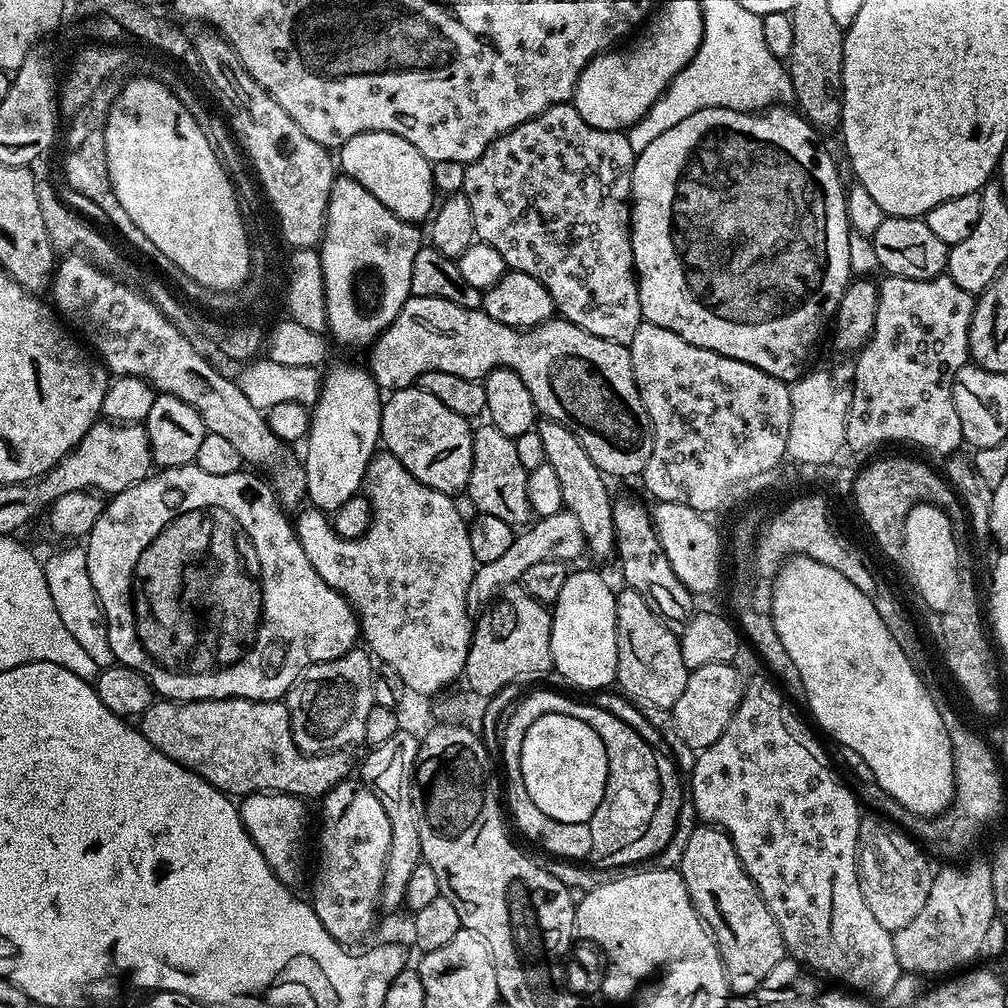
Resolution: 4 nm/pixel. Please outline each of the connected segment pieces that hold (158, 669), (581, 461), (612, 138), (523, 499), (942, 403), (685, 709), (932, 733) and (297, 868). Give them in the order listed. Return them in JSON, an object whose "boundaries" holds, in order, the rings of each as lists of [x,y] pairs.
{"boundaries":[[[[195,462],[184,464],[181,468],[161,468],[134,486],[115,493],[105,503],[98,522],[94,522],[92,532],[86,537],[86,551],[90,582],[94,582],[94,590],[104,610],[110,650],[114,650],[117,661],[135,672],[141,672],[166,700],[278,700],[287,697],[293,684],[303,677],[310,665],[333,660],[357,647],[360,626],[356,611],[345,596],[318,578],[288,516],[289,513],[280,507],[271,483],[263,475],[252,470],[241,470],[234,474],[206,474],[206,470],[202,470]]],[[[541,419],[534,431],[538,438],[542,438],[542,447],[546,450],[546,463],[554,466],[555,472],[558,473],[564,508],[572,512],[574,518],[578,518],[578,526],[582,526],[587,551],[593,552],[596,556],[611,557],[616,550],[616,531],[610,499],[608,500],[608,488],[604,485],[604,473],[598,470],[598,466],[594,466],[594,462],[590,462],[590,454],[586,454],[582,442],[578,442],[578,438],[574,438],[574,434],[566,430],[566,426],[553,420]]],[[[567,99],[550,100],[545,105],[542,114],[522,122],[516,128],[511,128],[506,134],[502,134],[477,160],[472,161],[464,169],[463,193],[466,202],[470,202],[470,210],[474,214],[474,230],[479,243],[494,246],[498,254],[502,254],[505,265],[513,272],[530,274],[530,278],[538,278],[542,286],[550,294],[555,311],[563,319],[576,324],[582,330],[594,334],[598,338],[606,338],[610,342],[618,342],[625,346],[632,343],[634,330],[642,322],[640,314],[640,286],[636,279],[636,270],[632,262],[632,210],[630,201],[632,198],[632,167],[636,164],[637,153],[632,151],[627,135],[623,131],[607,132],[590,126],[574,110]]],[[[484,422],[472,434],[472,469],[468,479],[466,496],[472,499],[477,513],[494,518],[502,518],[502,522],[519,526],[527,525],[534,513],[530,506],[530,498],[526,494],[527,470],[518,459],[518,450],[513,437],[502,434],[491,422]]],[[[947,274],[932,280],[889,275],[883,279],[878,284],[878,314],[874,318],[872,336],[855,357],[856,377],[850,382],[854,402],[849,406],[845,432],[847,447],[864,452],[875,444],[917,444],[947,458],[959,453],[964,444],[958,410],[952,397],[952,383],[958,370],[970,360],[968,335],[972,312],[976,309],[973,293],[962,290],[962,286]]],[[[729,662],[691,669],[686,678],[686,687],[682,689],[682,695],[670,709],[672,724],[676,727],[681,742],[686,747],[693,748],[693,753],[699,754],[704,749],[714,746],[714,742],[722,738],[722,730],[726,730],[730,718],[734,718],[738,710],[746,684],[743,679],[740,681],[740,672],[736,666],[735,663]]],[[[795,554],[787,557],[784,563],[779,565],[778,575],[772,585],[773,604],[770,611],[774,629],[781,636],[782,646],[787,654],[790,654],[791,661],[798,666],[798,673],[802,676],[802,684],[805,687],[806,706],[812,711],[812,716],[837,740],[844,744],[843,747],[853,751],[861,759],[862,763],[873,771],[875,782],[890,796],[890,798],[900,803],[905,811],[911,813],[913,817],[931,816],[936,818],[941,813],[947,812],[952,806],[955,794],[955,768],[952,761],[952,746],[946,726],[942,722],[942,714],[931,694],[929,685],[924,685],[925,677],[916,671],[916,668],[908,660],[908,655],[902,650],[902,646],[892,635],[892,630],[888,624],[880,617],[878,604],[872,601],[873,597],[869,593],[858,590],[846,574],[834,570],[834,566],[826,566],[809,556],[797,556]]],[[[258,792],[245,797],[240,804],[240,816],[251,840],[262,851],[267,865],[282,883],[289,886],[301,878],[304,870],[304,838],[306,836],[305,801],[281,792]]]]}

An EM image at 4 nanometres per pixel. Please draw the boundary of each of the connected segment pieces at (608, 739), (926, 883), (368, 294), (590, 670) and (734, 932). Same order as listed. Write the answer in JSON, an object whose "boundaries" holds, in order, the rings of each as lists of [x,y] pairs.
{"boundaries":[[[[610,713],[604,716],[604,732],[597,732],[606,746],[608,777],[602,802],[588,819],[587,826],[592,839],[592,856],[603,858],[630,846],[630,842],[642,838],[660,797],[660,775],[656,765],[657,749],[651,748],[622,718]]],[[[864,814],[860,817],[856,870],[860,873],[862,898],[866,898],[870,914],[874,914],[883,929],[891,932],[908,926],[922,906],[926,906],[934,875],[934,868],[928,865],[923,850],[906,833],[900,824],[883,815]]],[[[340,174],[330,190],[330,198],[328,199],[328,214],[324,222],[324,239],[318,245],[320,254],[320,262],[322,266],[322,274],[324,275],[324,293],[326,294],[326,314],[328,315],[327,331],[332,332],[331,339],[337,340],[340,344],[364,344],[371,345],[376,337],[390,326],[390,322],[394,322],[394,318],[398,318],[398,314],[402,310],[402,306],[408,300],[410,295],[410,266],[414,266],[414,254],[418,254],[418,250],[422,247],[422,232],[420,232],[415,223],[398,218],[390,210],[386,210],[386,206],[382,206],[382,202],[378,202],[378,198],[374,198],[374,194],[370,194],[370,190],[366,190],[358,182],[354,182],[349,176]]],[[[569,571],[566,582],[562,582],[562,594],[551,605],[552,633],[550,650],[552,668],[564,680],[576,688],[604,690],[616,684],[618,670],[618,634],[616,633],[616,592],[596,572]]],[[[701,823],[690,835],[678,871],[690,894],[694,910],[700,915],[700,919],[704,921],[713,940],[716,941],[716,948],[720,951],[724,963],[729,989],[737,997],[751,997],[759,988],[762,978],[766,978],[766,974],[770,974],[770,970],[774,970],[778,962],[786,959],[786,949],[782,942],[782,930],[778,930],[778,922],[774,922],[774,914],[770,914],[766,902],[762,902],[762,894],[746,874],[734,850],[734,842],[730,842],[728,833],[724,829]]]]}

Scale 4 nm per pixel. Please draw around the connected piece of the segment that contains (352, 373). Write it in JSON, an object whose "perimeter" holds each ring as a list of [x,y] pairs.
{"perimeter":[[[336,364],[328,373],[323,373],[320,397],[310,408],[312,424],[306,437],[308,449],[302,452],[307,499],[311,507],[331,514],[337,512],[348,498],[361,491],[368,464],[381,443],[381,403],[382,390],[367,367]]]}

